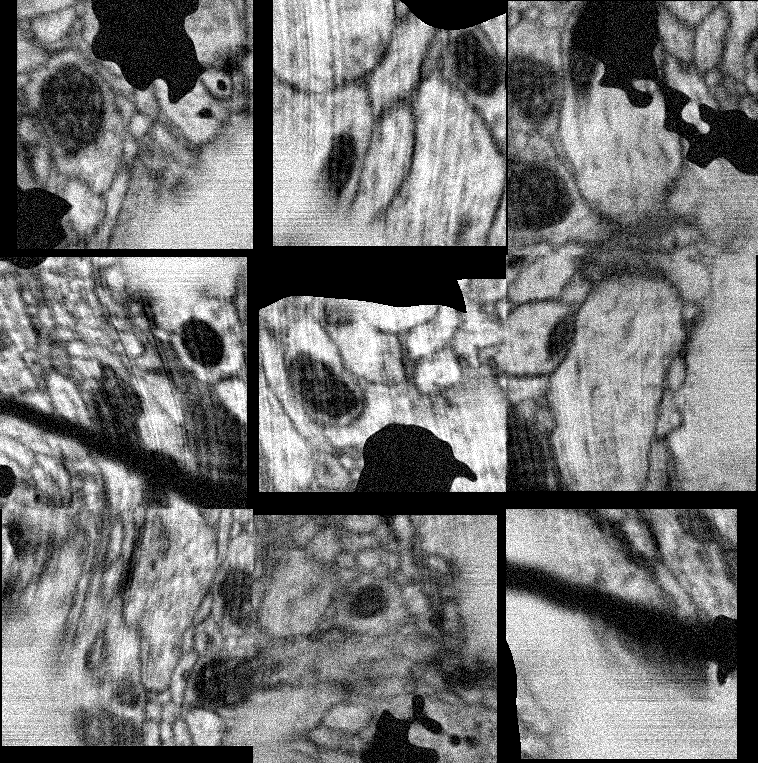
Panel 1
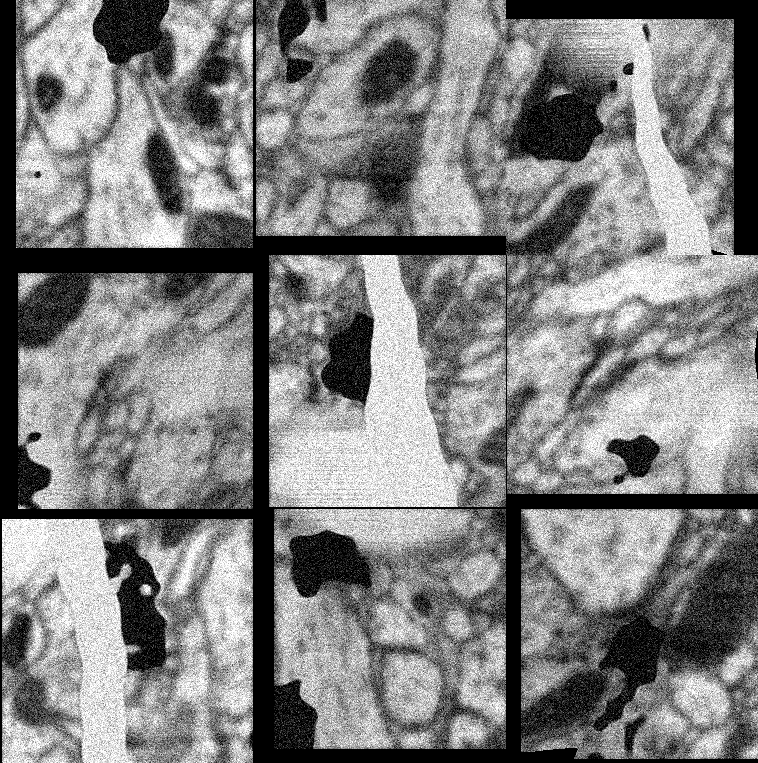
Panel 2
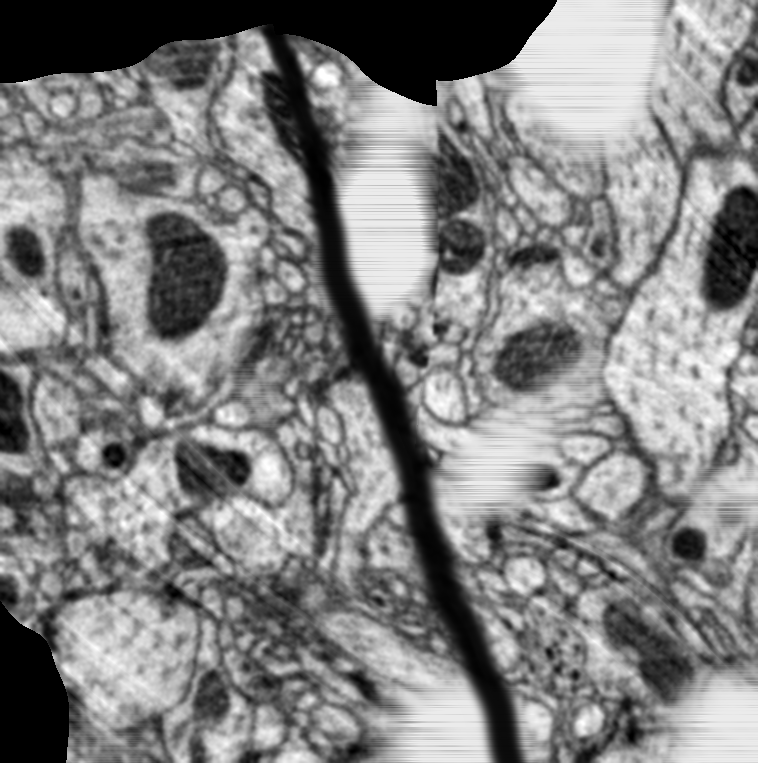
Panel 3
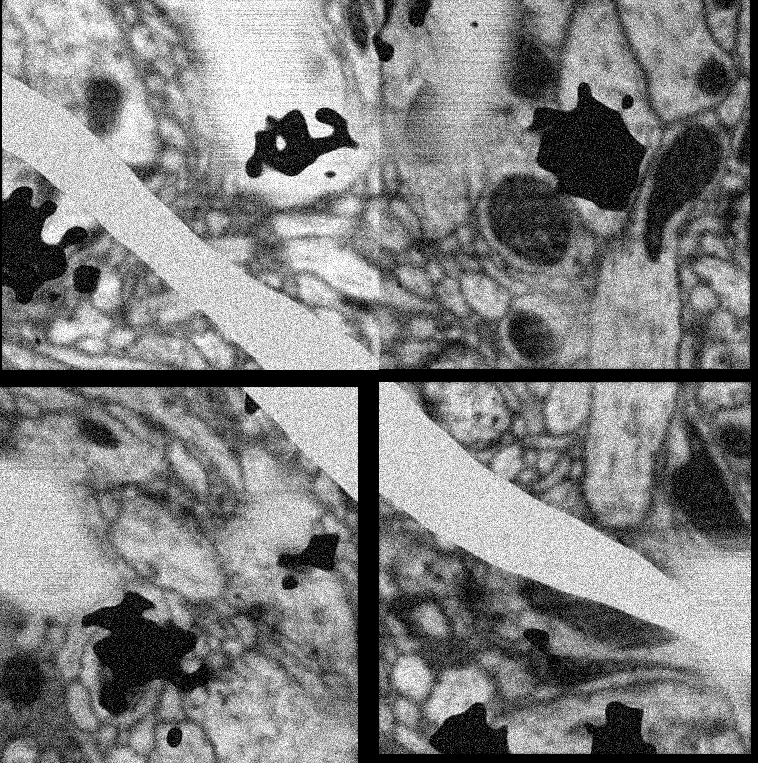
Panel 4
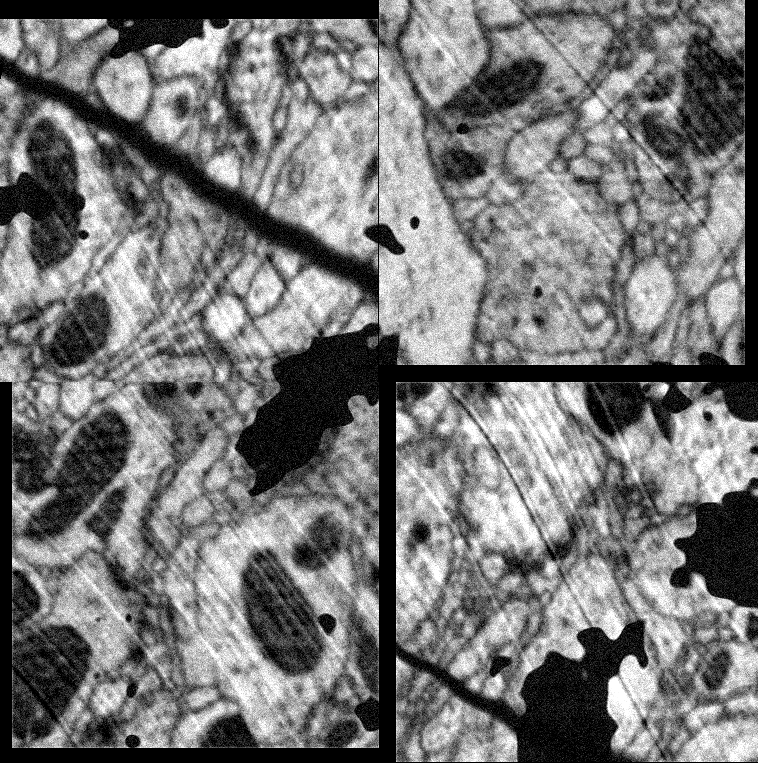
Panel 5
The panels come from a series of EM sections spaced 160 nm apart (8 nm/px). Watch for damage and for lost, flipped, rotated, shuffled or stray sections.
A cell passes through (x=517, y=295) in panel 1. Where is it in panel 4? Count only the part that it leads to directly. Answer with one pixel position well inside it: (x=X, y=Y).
(x=576, y=345)

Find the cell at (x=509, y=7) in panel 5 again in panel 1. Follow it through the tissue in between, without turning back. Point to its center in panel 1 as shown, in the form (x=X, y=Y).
(x=325, y=141)

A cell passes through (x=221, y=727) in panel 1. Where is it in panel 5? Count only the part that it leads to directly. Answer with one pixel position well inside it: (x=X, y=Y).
(x=650, y=289)

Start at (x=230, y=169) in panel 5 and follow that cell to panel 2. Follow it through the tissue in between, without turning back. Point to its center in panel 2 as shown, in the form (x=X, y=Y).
(x=466, y=733)

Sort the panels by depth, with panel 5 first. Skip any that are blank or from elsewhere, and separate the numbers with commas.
5, 3, 4, 2, 1

